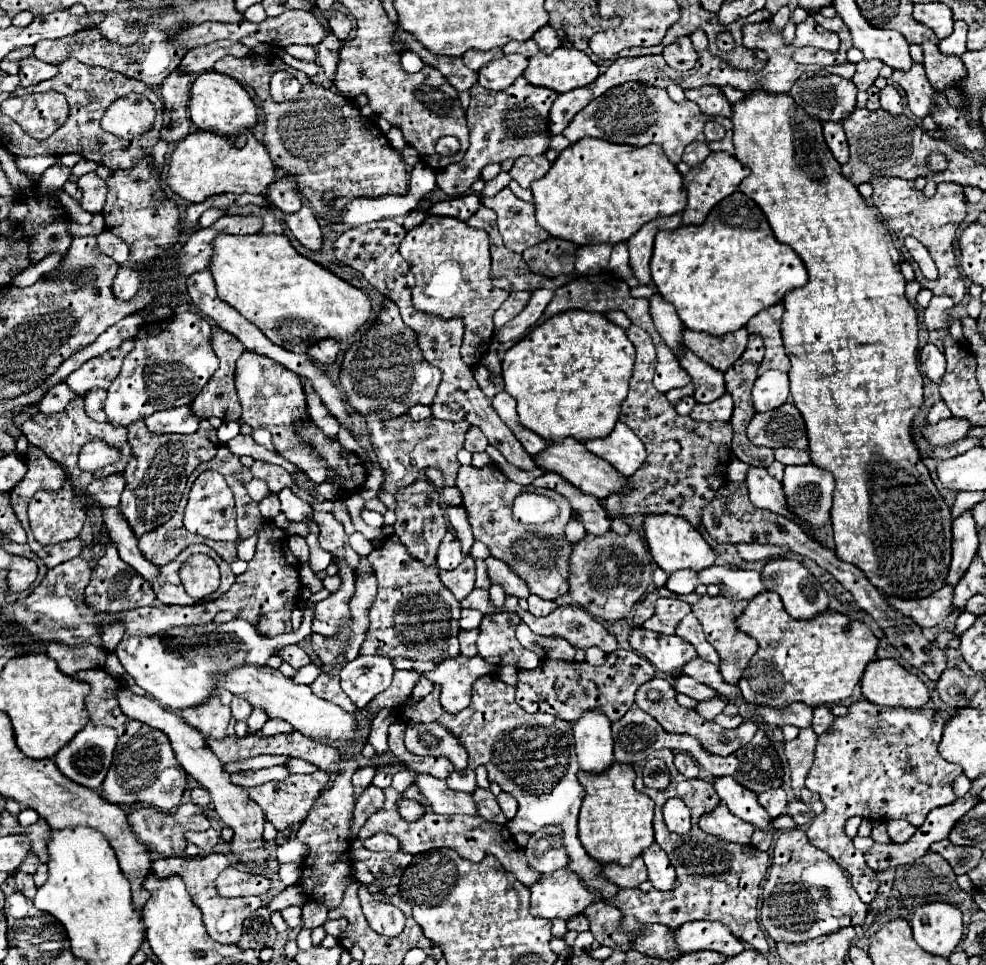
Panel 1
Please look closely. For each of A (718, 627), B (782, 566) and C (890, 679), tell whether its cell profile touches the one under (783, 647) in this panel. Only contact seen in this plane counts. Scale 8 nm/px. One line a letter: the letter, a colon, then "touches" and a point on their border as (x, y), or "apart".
A: touches (747, 635)
B: touches (787, 611)
C: touches (864, 670)

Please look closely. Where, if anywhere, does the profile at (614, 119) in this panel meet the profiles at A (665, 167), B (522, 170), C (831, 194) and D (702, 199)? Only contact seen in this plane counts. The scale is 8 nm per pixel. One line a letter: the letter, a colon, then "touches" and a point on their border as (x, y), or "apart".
A: touches (629, 145)
B: apart
C: touches (732, 136)
D: touches (723, 151)

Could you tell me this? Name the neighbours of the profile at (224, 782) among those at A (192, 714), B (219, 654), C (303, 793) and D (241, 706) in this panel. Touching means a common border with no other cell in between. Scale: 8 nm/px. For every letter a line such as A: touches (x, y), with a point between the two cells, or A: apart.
A: touches (190, 725)
B: touches (162, 705)
C: touches (256, 803)
D: apart

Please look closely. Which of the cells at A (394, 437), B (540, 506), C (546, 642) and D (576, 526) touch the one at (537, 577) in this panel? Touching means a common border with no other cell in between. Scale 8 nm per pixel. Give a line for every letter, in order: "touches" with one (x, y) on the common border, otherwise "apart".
A: touches (457, 474)
B: touches (534, 493)
C: apart
D: touches (565, 534)

